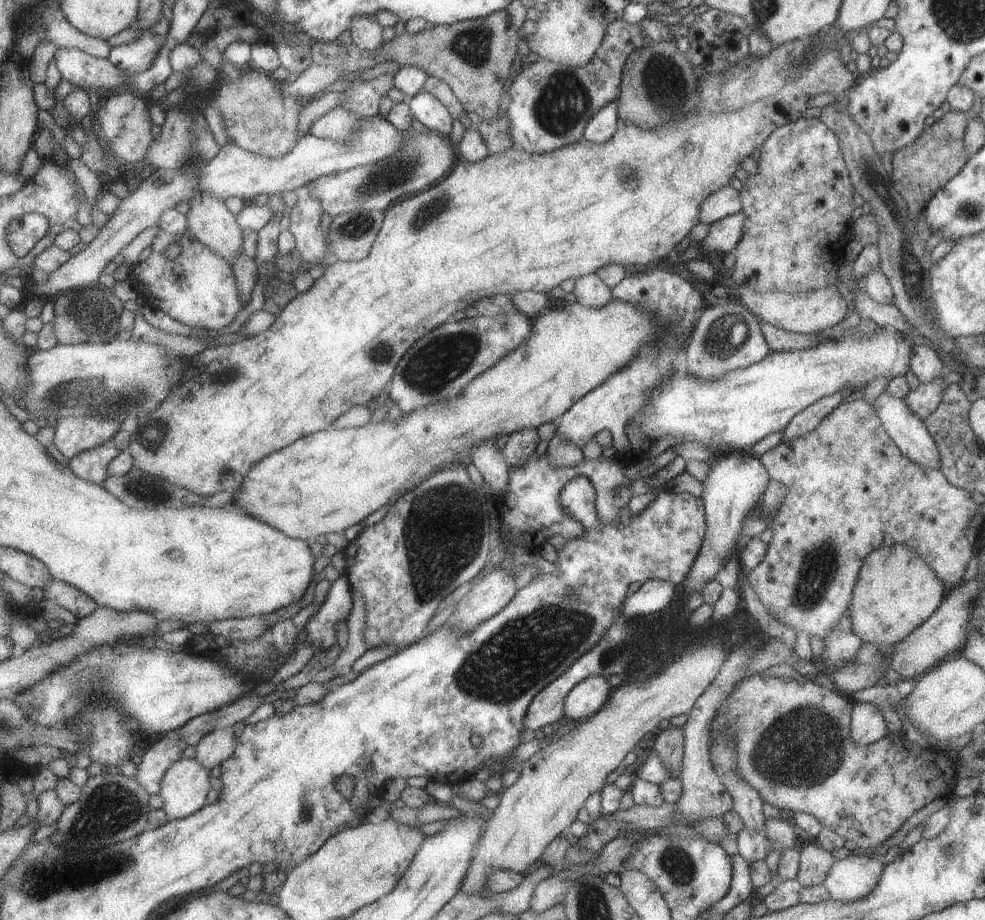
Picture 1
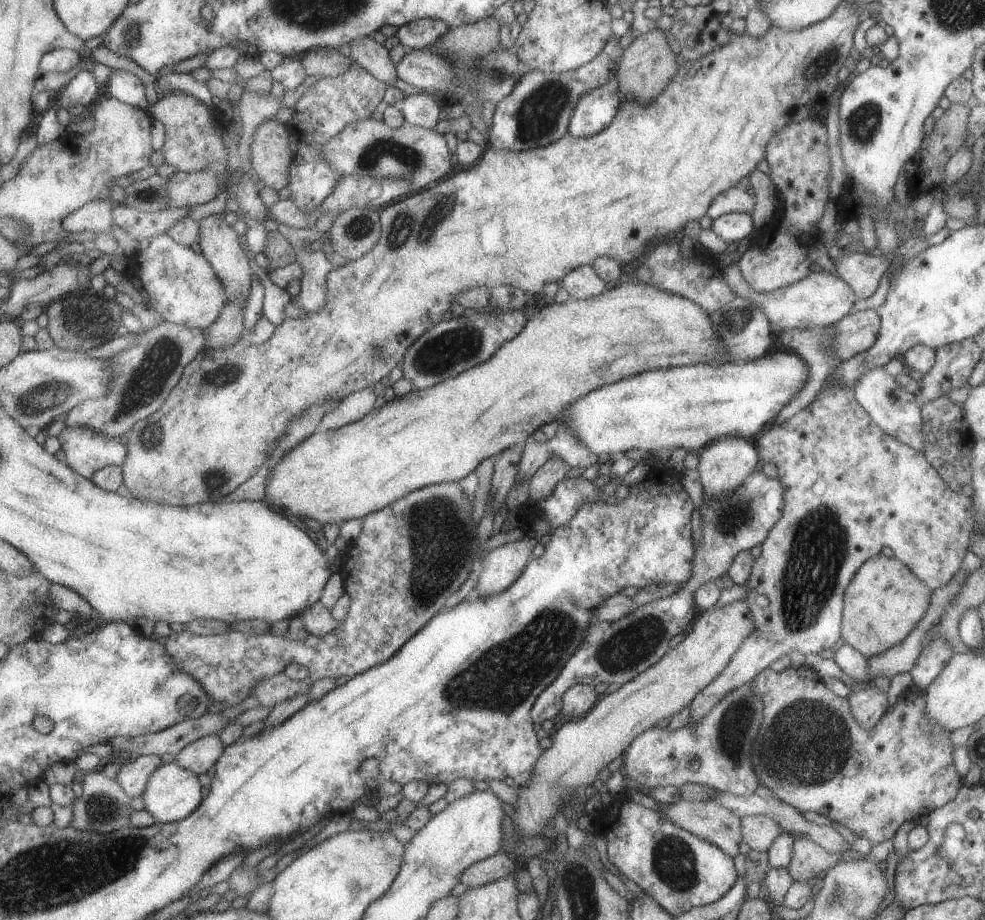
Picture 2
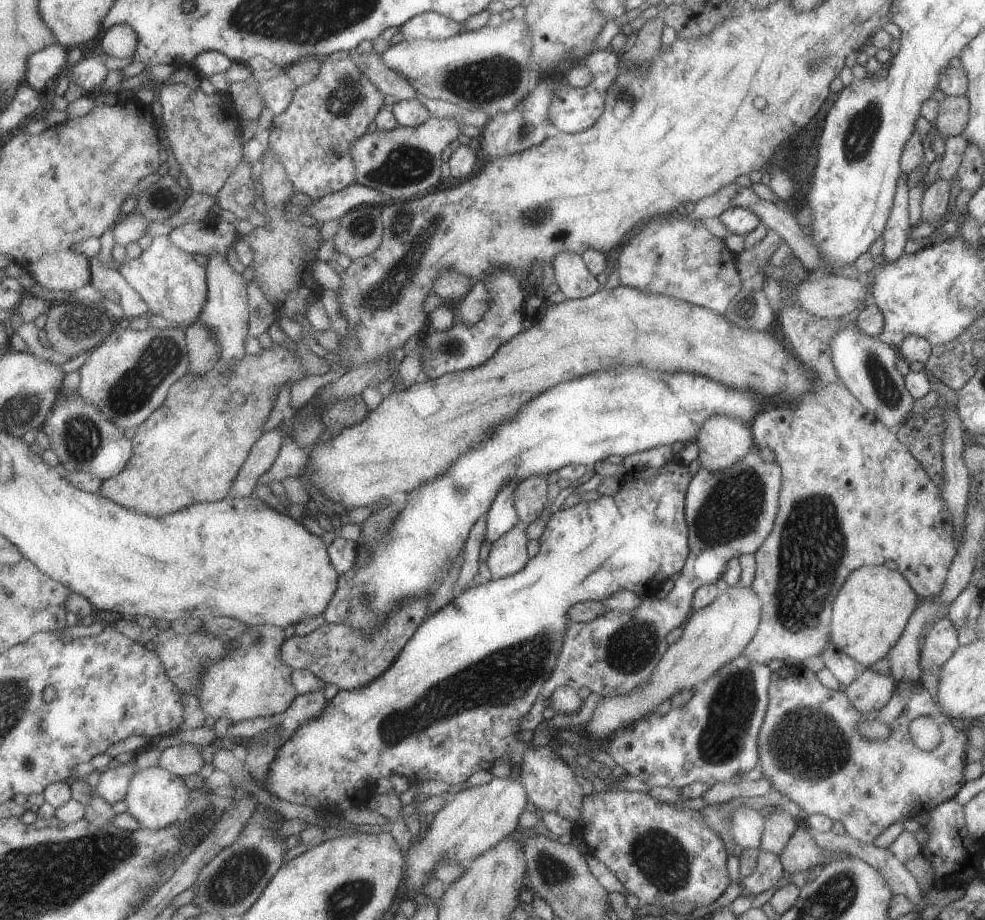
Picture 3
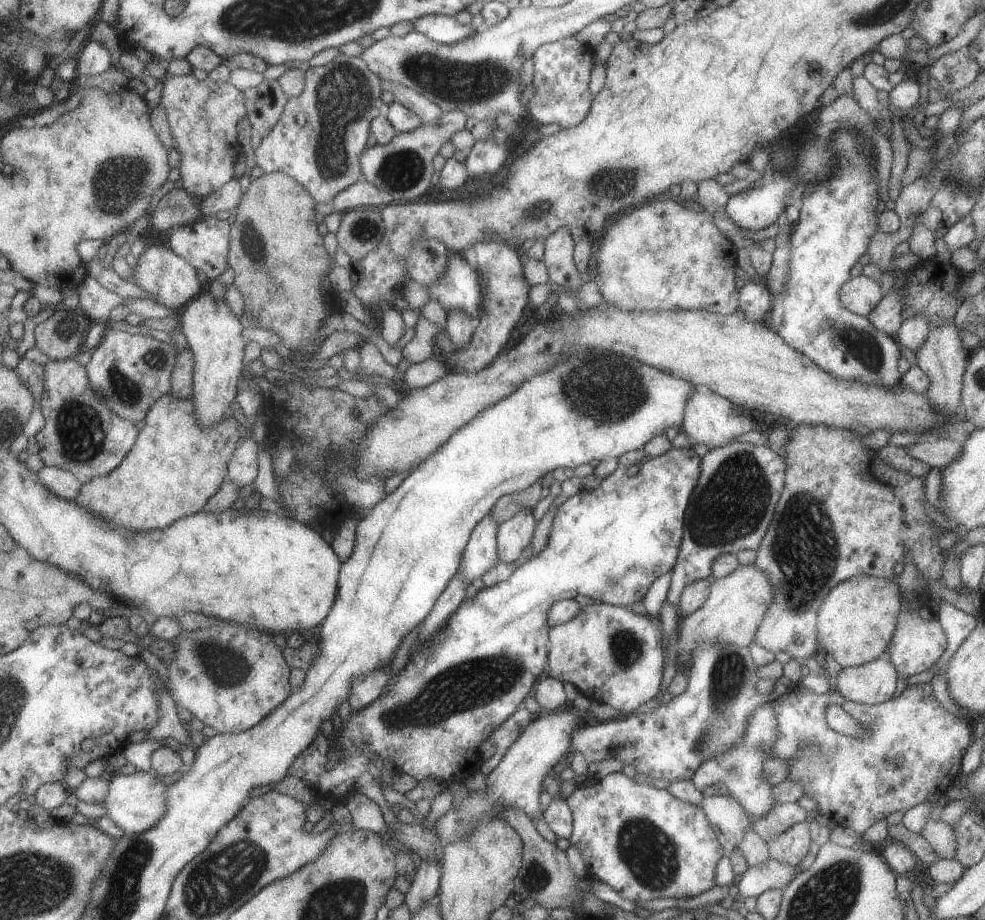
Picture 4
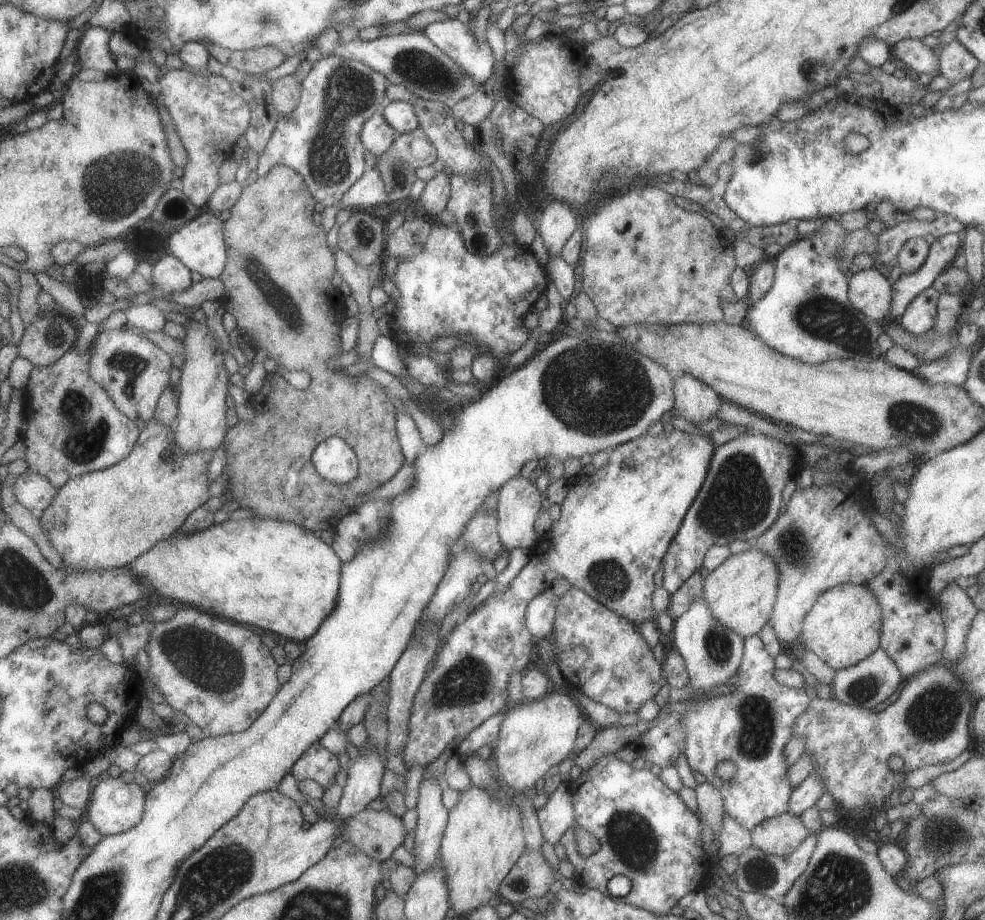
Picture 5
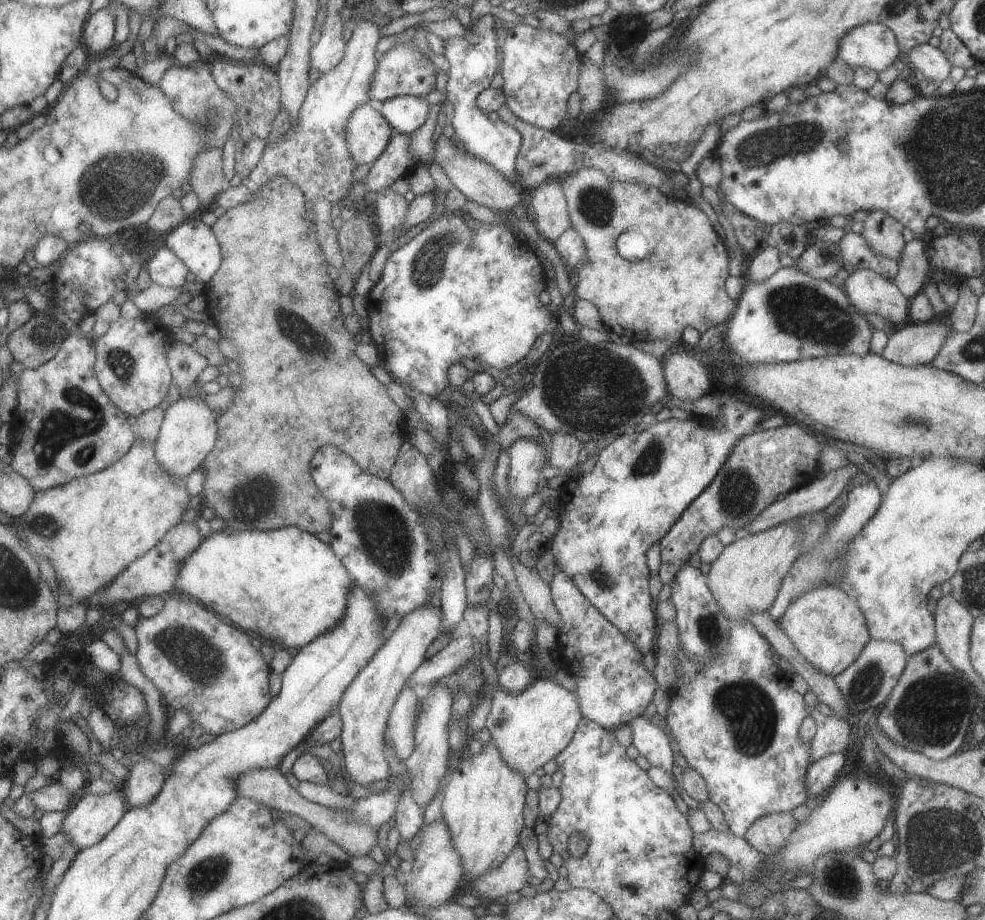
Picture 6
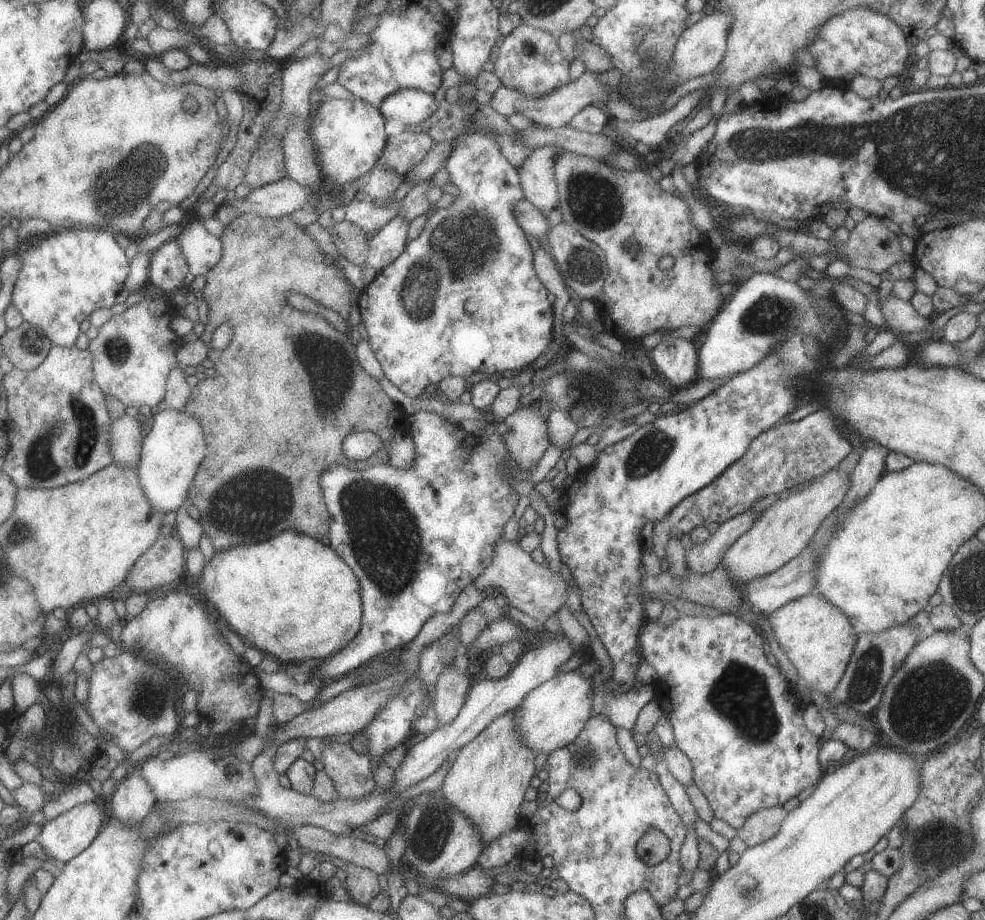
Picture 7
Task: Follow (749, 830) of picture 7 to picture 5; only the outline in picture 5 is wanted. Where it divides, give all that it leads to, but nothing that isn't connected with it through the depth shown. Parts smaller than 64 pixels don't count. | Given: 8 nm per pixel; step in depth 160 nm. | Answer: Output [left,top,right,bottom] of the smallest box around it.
[750,813,810,856]

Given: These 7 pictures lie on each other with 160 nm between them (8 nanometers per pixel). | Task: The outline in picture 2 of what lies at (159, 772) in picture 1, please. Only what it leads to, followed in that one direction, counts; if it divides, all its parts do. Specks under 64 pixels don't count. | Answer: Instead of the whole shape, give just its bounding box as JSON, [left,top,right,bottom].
[116,755,163,798]

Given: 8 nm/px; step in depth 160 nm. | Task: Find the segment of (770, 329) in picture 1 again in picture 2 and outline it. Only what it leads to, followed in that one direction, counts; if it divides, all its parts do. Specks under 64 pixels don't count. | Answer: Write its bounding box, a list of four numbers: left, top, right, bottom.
[773,309,880,426]

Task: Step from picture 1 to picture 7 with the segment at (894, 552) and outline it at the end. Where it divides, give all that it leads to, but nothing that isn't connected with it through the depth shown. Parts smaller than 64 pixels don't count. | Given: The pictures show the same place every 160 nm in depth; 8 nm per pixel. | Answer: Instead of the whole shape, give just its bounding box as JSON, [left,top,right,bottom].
[760,593,857,696]

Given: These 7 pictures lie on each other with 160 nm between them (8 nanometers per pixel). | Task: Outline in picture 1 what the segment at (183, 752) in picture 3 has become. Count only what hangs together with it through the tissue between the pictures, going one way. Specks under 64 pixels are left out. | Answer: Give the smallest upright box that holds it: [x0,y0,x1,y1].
[195,728,238,770]

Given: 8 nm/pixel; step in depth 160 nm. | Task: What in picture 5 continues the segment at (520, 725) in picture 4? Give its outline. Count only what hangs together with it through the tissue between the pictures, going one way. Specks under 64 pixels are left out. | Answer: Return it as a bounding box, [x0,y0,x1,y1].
[455,713,505,758]

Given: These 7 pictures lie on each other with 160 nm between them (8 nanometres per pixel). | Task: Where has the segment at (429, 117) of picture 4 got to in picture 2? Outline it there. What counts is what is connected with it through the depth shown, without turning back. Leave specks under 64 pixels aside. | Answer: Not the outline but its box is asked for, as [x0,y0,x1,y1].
[350,35,398,82]

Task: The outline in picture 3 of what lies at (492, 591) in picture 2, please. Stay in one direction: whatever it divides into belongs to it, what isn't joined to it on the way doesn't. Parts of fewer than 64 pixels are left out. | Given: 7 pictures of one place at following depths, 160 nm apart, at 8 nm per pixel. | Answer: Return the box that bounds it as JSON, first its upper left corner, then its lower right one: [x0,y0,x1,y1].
[487,521,529,580]

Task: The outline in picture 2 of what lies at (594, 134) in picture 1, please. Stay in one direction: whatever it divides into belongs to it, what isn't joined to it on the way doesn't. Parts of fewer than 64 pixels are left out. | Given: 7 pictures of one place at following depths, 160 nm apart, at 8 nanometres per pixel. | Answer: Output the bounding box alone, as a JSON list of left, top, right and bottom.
[568,75,621,138]

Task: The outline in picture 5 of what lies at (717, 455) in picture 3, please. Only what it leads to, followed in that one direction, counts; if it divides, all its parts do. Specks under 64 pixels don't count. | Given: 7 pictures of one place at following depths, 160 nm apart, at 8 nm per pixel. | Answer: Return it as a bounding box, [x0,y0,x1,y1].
[673,374,721,424]

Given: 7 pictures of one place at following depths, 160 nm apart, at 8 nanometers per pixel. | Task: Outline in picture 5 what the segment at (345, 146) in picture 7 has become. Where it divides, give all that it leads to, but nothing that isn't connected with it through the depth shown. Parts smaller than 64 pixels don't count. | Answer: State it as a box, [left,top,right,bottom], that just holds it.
[361,114,397,158]

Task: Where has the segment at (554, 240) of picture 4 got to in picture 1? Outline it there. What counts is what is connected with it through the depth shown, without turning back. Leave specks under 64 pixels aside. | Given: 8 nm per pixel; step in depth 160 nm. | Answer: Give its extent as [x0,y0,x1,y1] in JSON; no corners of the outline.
[572,273,612,309]

